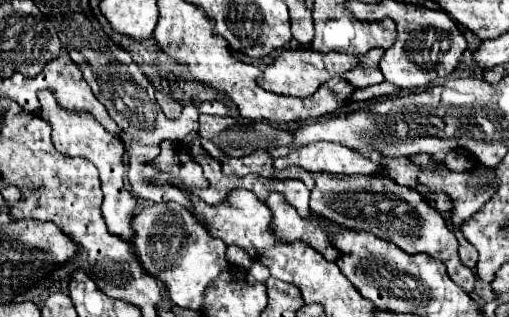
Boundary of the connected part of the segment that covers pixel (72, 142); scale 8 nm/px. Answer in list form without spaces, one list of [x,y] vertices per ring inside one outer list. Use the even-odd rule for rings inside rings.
[[[50,89],[40,91],[38,99],[40,99],[40,117],[52,125],[54,147],[62,155],[84,157],[84,159],[92,161],[96,165],[96,169],[100,171],[100,183],[102,183],[102,191],[104,191],[102,215],[104,215],[104,221],[108,225],[108,231],[130,241],[130,237],[132,237],[130,221],[132,221],[132,211],[136,207],[136,199],[132,197],[130,191],[124,189],[124,171],[126,169],[124,169],[124,145],[122,145],[122,141],[114,133],[108,133],[90,113],[70,111],[70,109],[60,107]]]

